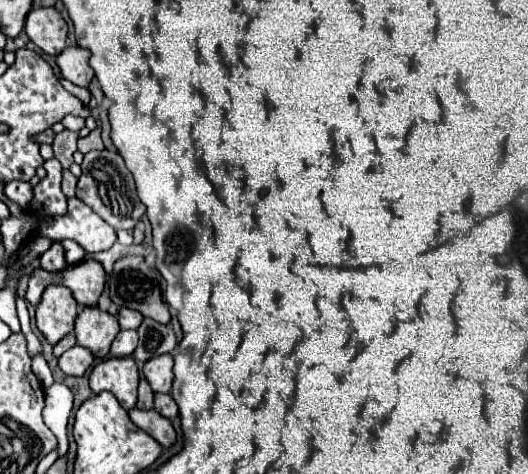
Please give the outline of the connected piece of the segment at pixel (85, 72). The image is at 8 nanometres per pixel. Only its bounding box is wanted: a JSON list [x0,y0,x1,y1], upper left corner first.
[56,47,94,87]

